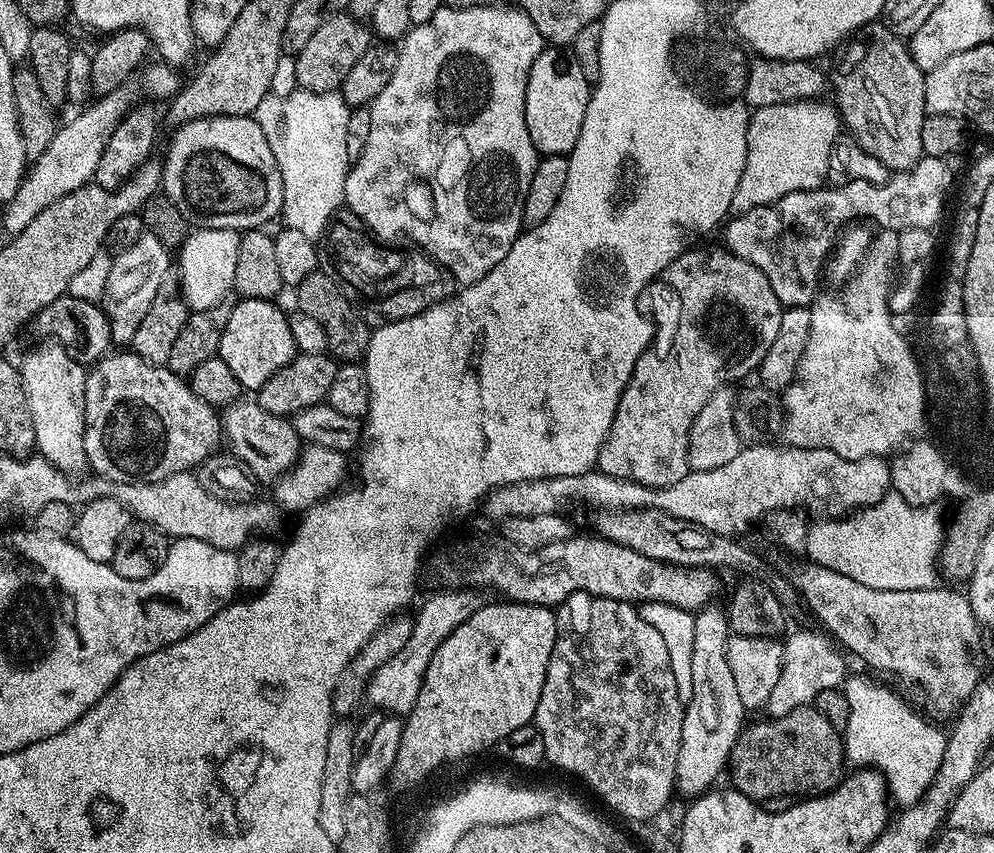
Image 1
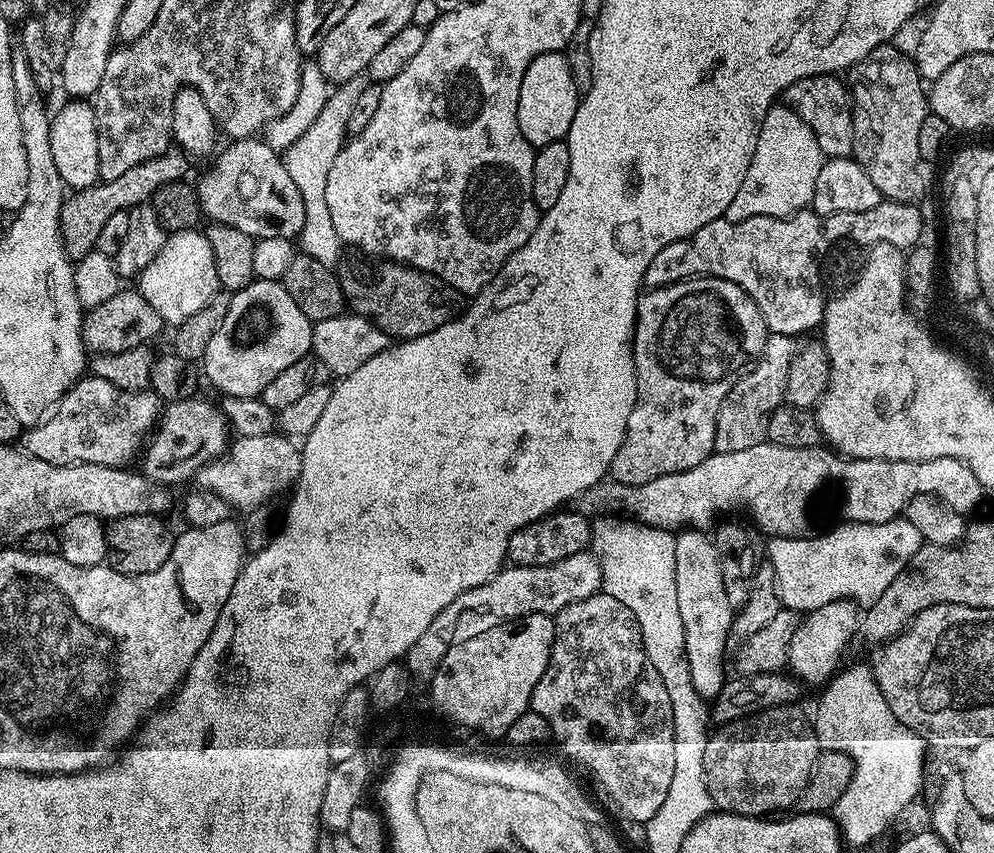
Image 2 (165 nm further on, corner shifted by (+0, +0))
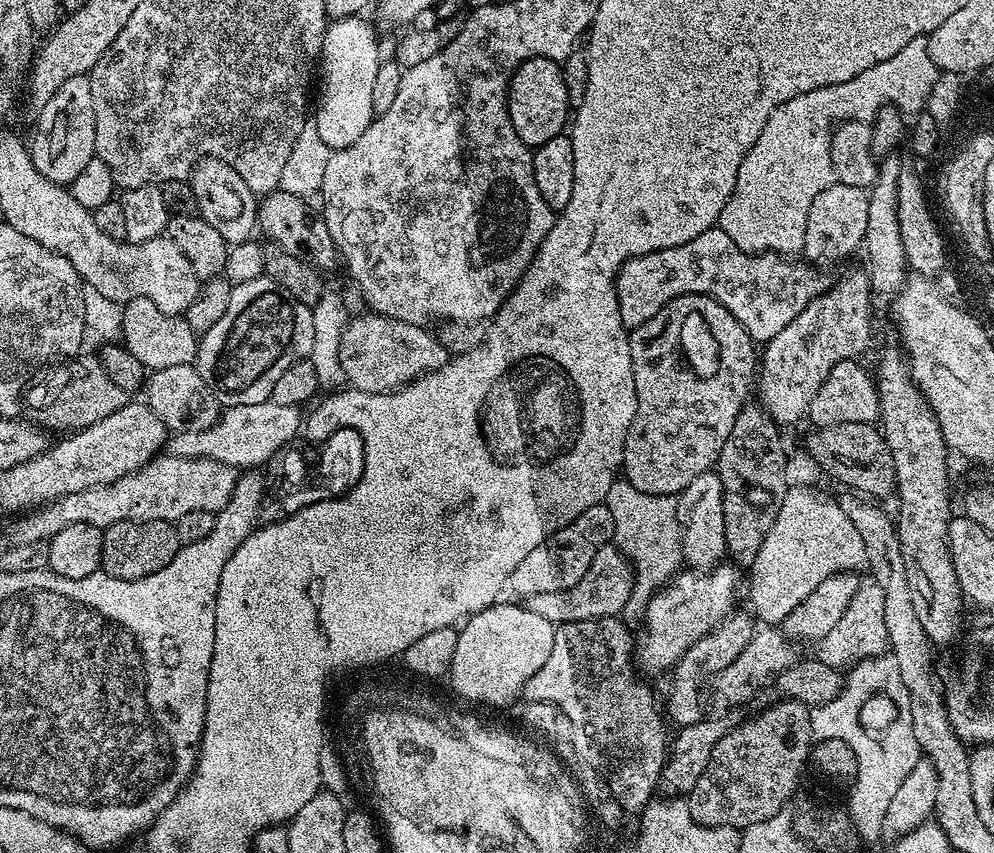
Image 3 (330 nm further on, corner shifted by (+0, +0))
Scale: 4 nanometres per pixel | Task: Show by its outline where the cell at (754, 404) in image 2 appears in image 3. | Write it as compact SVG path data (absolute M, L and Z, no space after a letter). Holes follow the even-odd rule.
M867 271L852 272L829 292L821 291L808 301L806 310L790 326L766 341L758 360L758 400L777 425L803 421L814 394L826 382L830 370L843 360L863 357L872 340L872 304L874 297Z

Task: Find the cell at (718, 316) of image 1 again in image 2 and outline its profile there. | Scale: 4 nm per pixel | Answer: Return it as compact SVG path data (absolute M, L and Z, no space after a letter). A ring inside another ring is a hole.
M696 276L693 280L645 291L636 301L636 333L632 335L636 401L626 422L622 446L614 454L611 479L619 484L654 482L654 478L690 470L690 466L698 466L698 462L712 455L718 412L726 402L726 394L730 394L750 365L760 359L769 335L754 298L742 286L726 282L726 278Z

